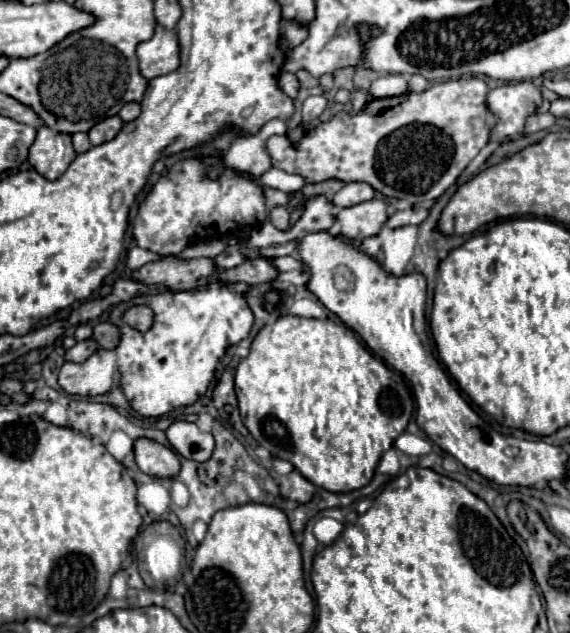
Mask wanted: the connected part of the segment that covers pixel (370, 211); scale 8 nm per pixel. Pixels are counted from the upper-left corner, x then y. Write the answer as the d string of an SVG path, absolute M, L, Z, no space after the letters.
M380 198L350 208L342 208L336 214L336 222L340 224L340 234L358 242L368 236L376 236L386 220L388 220L388 204Z

